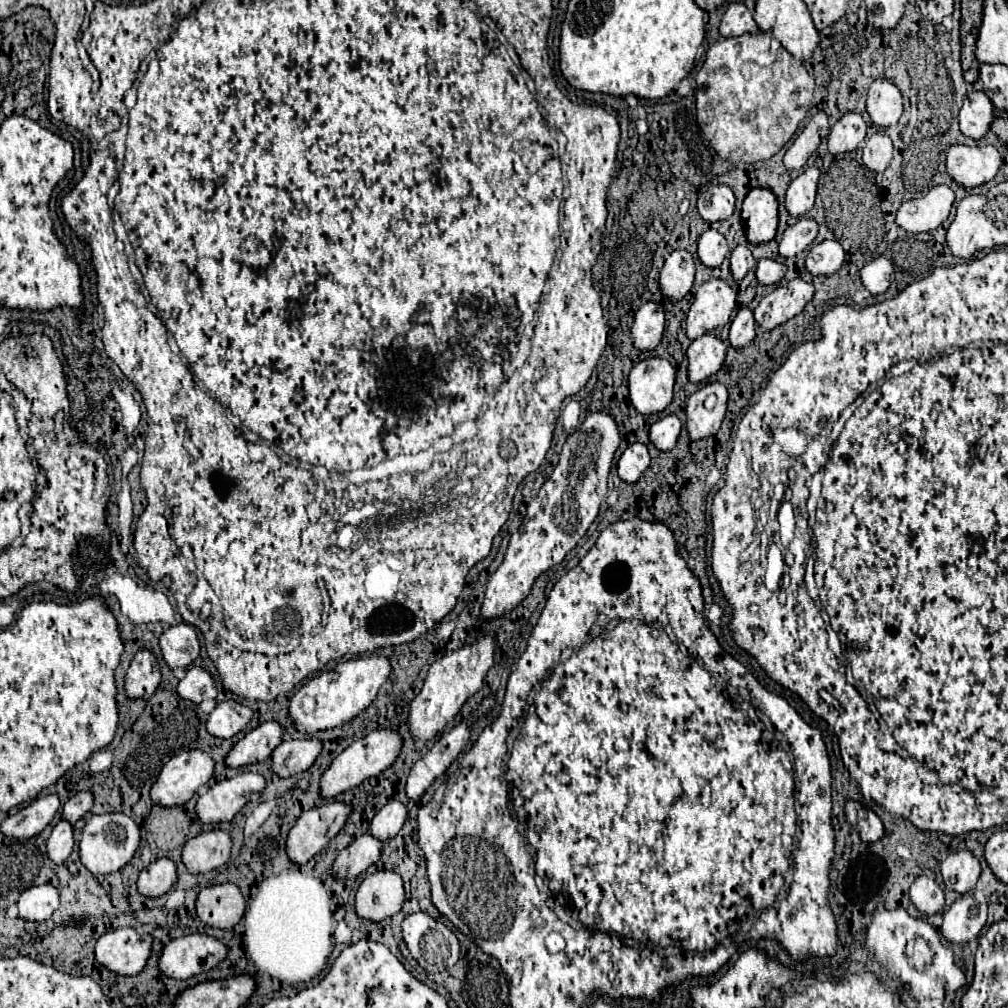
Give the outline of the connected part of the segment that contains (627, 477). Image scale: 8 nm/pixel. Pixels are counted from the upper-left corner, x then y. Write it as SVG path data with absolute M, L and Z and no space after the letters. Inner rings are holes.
M637 442L637 444L629 444L627 450L621 454L619 464L617 464L617 474L621 480L633 484L641 478L641 474L645 472L645 468L649 466L649 452L647 446Z

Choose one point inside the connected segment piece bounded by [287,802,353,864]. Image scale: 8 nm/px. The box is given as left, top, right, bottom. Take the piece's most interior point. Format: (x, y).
(314, 829)

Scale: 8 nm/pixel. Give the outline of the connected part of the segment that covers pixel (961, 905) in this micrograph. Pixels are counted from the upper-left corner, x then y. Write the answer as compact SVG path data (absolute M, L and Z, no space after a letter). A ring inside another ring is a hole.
M963 894L943 914L941 934L949 942L965 944L979 936L985 922L987 922L987 904L977 902L973 894Z

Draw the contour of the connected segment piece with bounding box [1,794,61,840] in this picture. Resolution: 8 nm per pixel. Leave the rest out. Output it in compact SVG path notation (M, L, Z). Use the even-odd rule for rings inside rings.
M57 794L39 796L29 806L21 808L13 816L7 816L1 822L1 832L5 836L17 838L17 840L33 838L39 832L43 832L43 828L53 820L53 816L57 814L59 806L61 806L61 802L59 802Z

